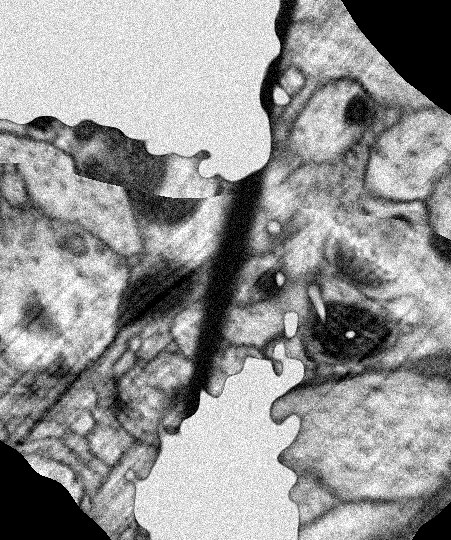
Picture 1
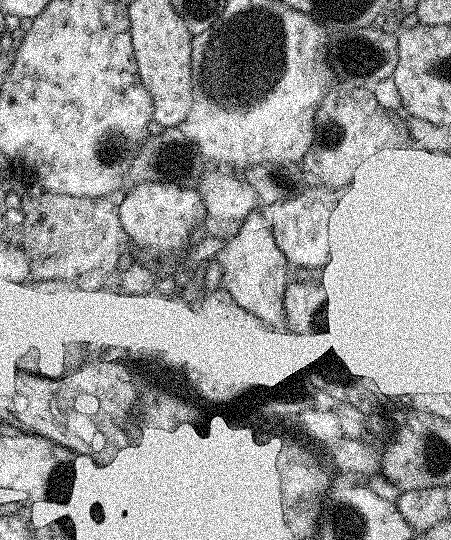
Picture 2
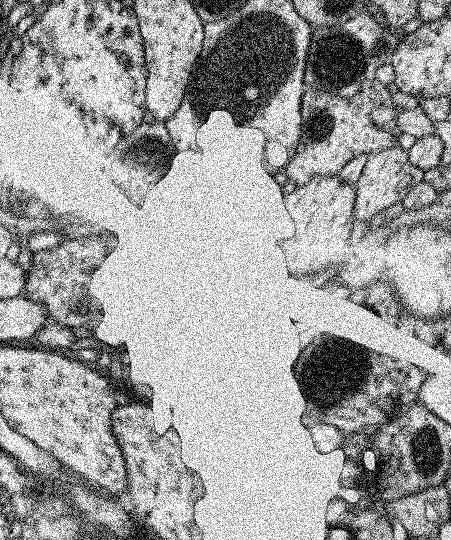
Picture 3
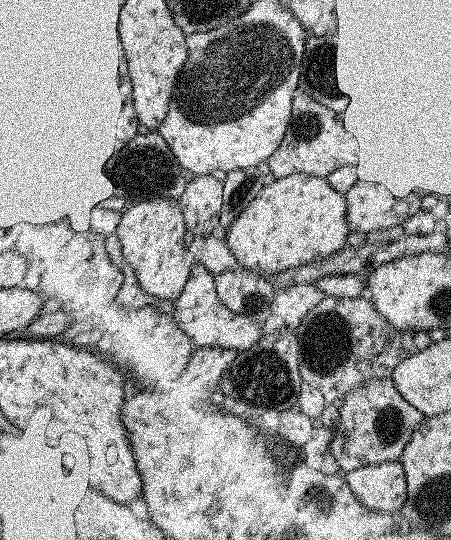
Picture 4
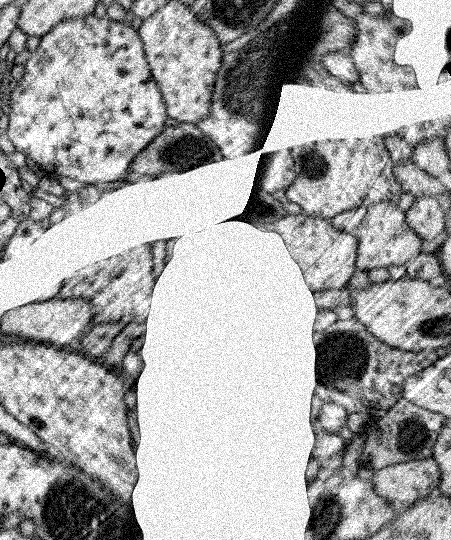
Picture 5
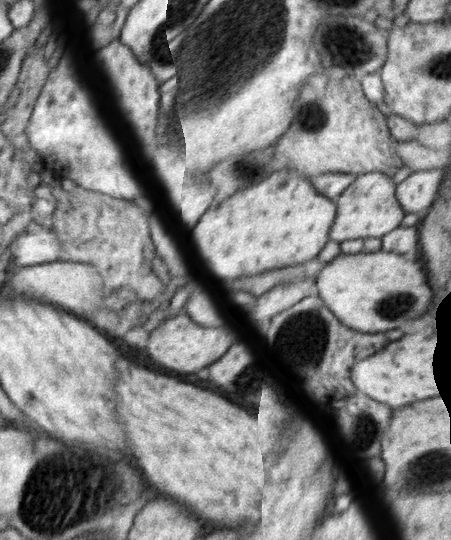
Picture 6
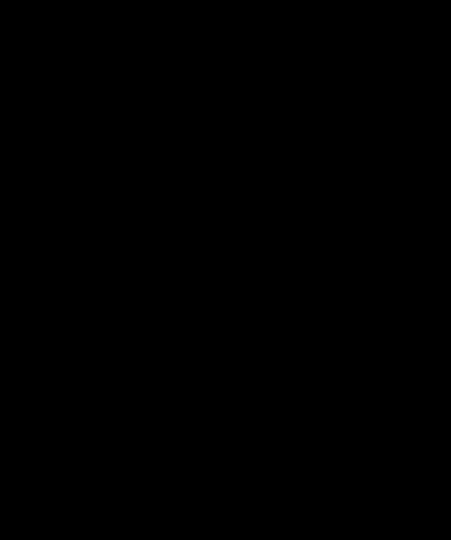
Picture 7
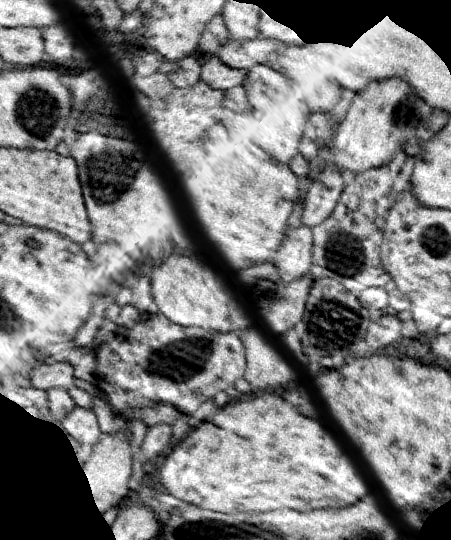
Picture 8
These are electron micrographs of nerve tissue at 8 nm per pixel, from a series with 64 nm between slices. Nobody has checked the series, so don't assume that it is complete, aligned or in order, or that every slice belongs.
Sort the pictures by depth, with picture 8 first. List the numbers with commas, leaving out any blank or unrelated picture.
8, 1, 4, 3, 5, 6, 2

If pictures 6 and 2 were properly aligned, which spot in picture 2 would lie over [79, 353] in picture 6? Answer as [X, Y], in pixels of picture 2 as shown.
[90, 388]

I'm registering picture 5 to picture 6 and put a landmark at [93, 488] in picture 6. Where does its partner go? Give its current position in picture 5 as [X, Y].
[113, 524]

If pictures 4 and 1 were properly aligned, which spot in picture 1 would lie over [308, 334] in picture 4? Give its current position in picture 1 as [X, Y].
[344, 261]

